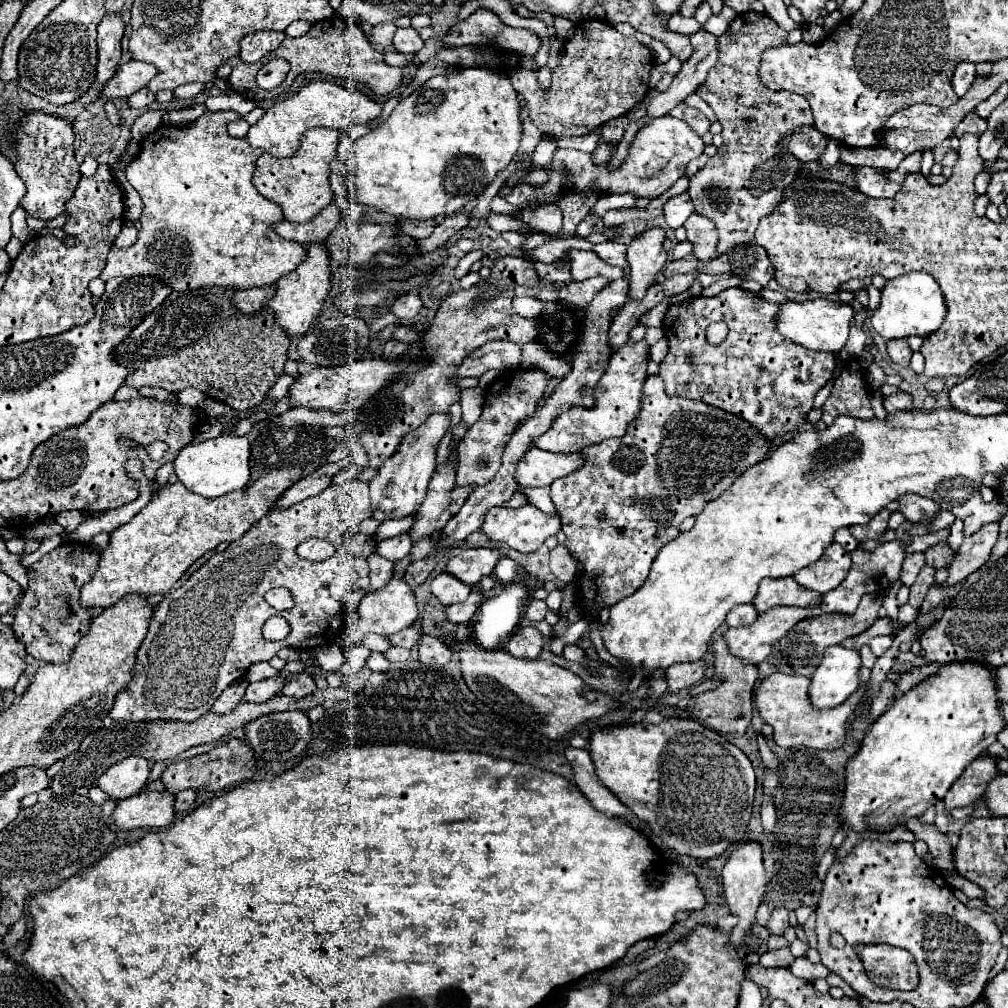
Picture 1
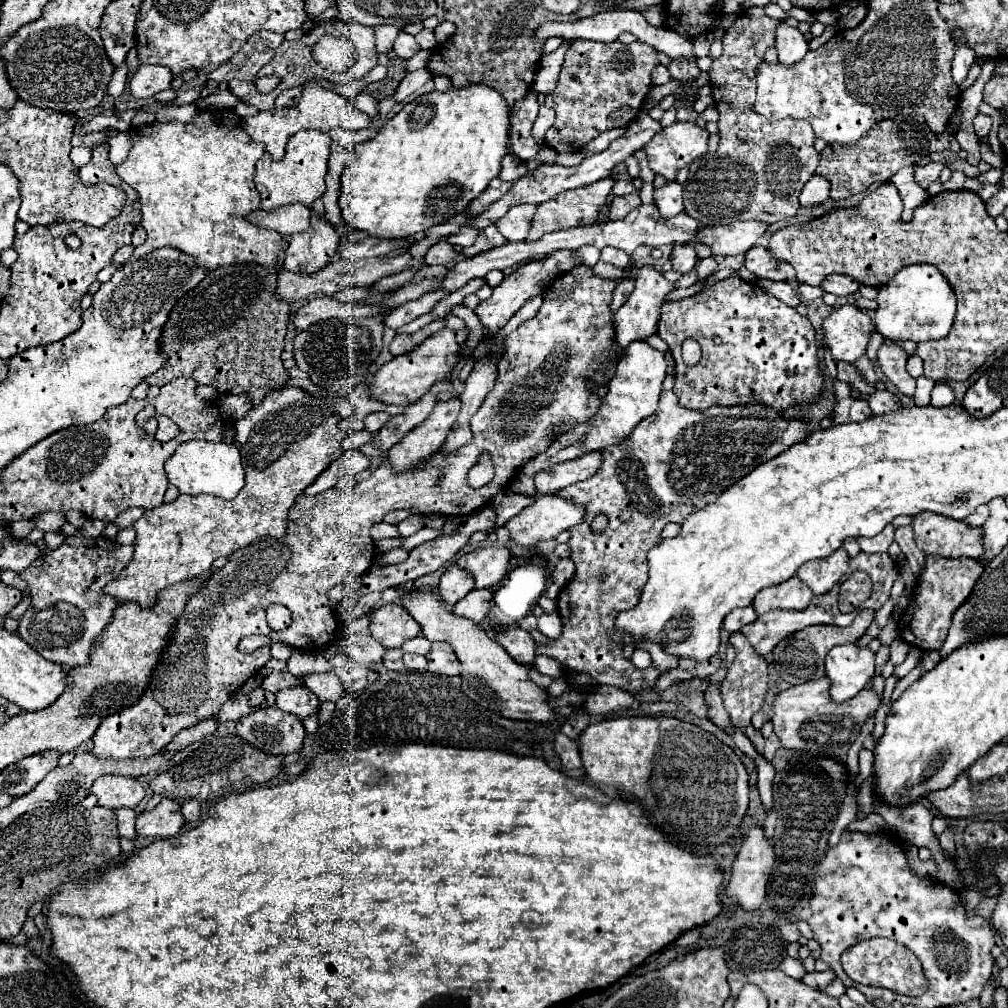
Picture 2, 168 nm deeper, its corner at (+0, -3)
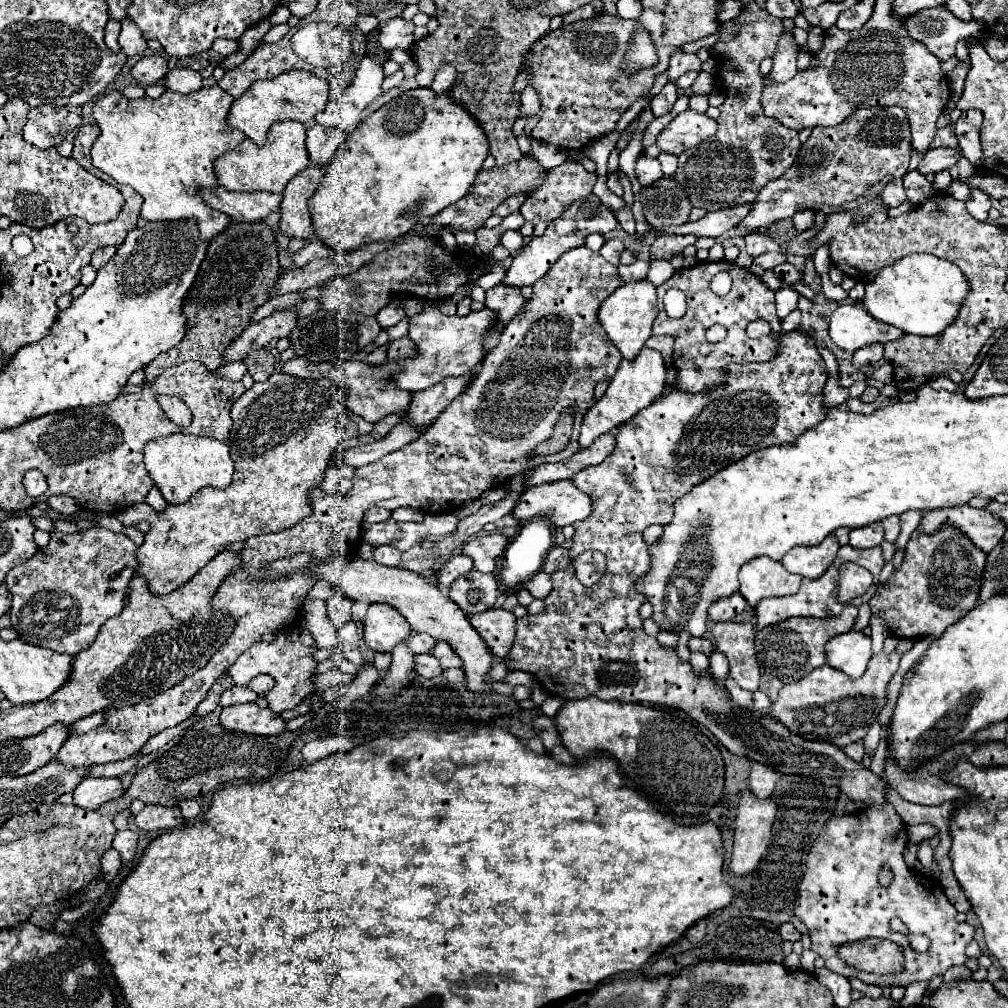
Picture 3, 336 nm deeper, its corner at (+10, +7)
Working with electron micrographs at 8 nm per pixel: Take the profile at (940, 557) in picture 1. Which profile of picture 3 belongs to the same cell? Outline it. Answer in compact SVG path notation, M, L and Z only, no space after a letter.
M972 506L926 512L920 520L918 530L934 534L946 526L960 530L964 536L970 538L974 546L978 546L986 554L1002 540L1002 534L1006 530L1006 524L1002 524L996 516Z

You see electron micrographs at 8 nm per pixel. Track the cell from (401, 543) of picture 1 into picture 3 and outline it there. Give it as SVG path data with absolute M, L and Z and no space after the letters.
M388 544L376 546L376 550L374 550L374 560L384 566L400 566L400 558L402 558L402 552Z

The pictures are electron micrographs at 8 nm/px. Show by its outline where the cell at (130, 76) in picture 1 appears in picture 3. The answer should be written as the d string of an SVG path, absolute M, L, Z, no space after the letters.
M152 54L152 56L142 56L130 70L132 78L142 84L142 86L150 86L156 84L158 80L162 80L168 72L168 62L162 54Z

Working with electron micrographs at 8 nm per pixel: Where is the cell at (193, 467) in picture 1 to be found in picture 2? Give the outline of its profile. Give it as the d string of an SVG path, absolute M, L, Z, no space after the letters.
M190 440L176 448L176 454L164 464L168 474L168 482L180 490L180 494L212 494L224 500L236 498L236 494L244 488L244 468L240 462L240 450L236 444L226 442L202 442Z

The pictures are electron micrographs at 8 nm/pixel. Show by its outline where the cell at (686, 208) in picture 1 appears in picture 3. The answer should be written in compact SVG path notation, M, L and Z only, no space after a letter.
M642 156L636 160L636 178L644 188L654 186L660 178L664 178L664 172L660 170L660 162L648 156Z

